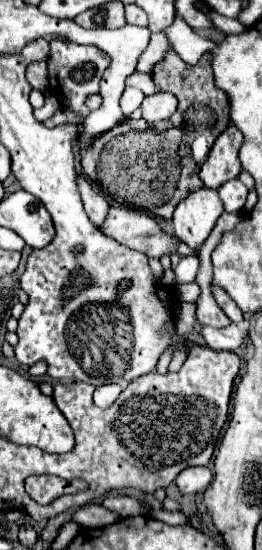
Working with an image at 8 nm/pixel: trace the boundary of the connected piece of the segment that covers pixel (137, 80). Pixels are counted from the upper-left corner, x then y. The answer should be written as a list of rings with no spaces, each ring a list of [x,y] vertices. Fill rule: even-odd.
[[[132,74],[126,78],[126,86],[134,86],[140,88],[144,94],[152,94],[154,92],[154,82],[150,78],[150,74]]]

